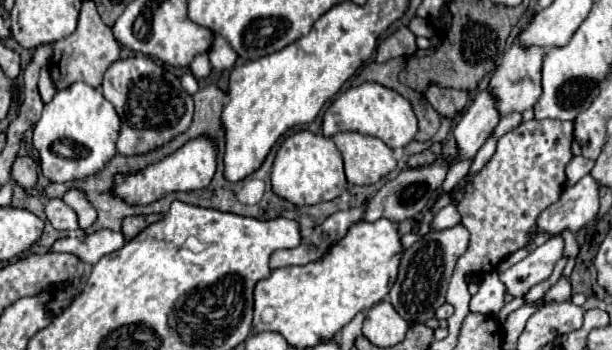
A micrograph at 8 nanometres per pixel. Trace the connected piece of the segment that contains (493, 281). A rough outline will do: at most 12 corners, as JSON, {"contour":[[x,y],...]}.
{"contour":[[488,272],[470,300],[470,312],[496,316],[504,306],[504,286]]}

